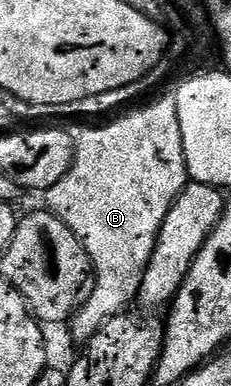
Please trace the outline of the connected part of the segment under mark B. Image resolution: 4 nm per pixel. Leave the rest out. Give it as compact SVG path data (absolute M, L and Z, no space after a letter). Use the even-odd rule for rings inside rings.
M175 97L160 98L153 106L144 106L101 130L88 130L76 138L76 158L72 161L70 172L66 172L66 176L62 176L62 180L46 192L47 209L61 218L74 236L78 236L92 261L92 273L96 275L92 295L70 319L74 341L86 344L111 318L125 313L131 307L128 305L137 301L144 273L148 271L156 247L158 232L177 196L189 181Z

